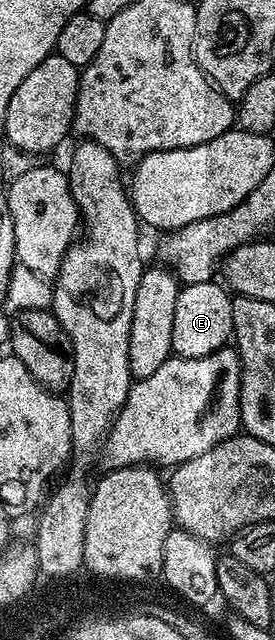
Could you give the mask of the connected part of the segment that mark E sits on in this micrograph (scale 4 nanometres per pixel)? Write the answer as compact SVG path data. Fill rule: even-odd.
M211 281L208 283L188 283L185 284L179 290L178 296L176 297L176 309L172 312L172 352L177 358L180 359L195 359L196 357L208 357L212 353L216 353L222 347L227 346L231 342L233 336L233 323L232 323L232 303L233 298L231 292L227 290L221 282Z

